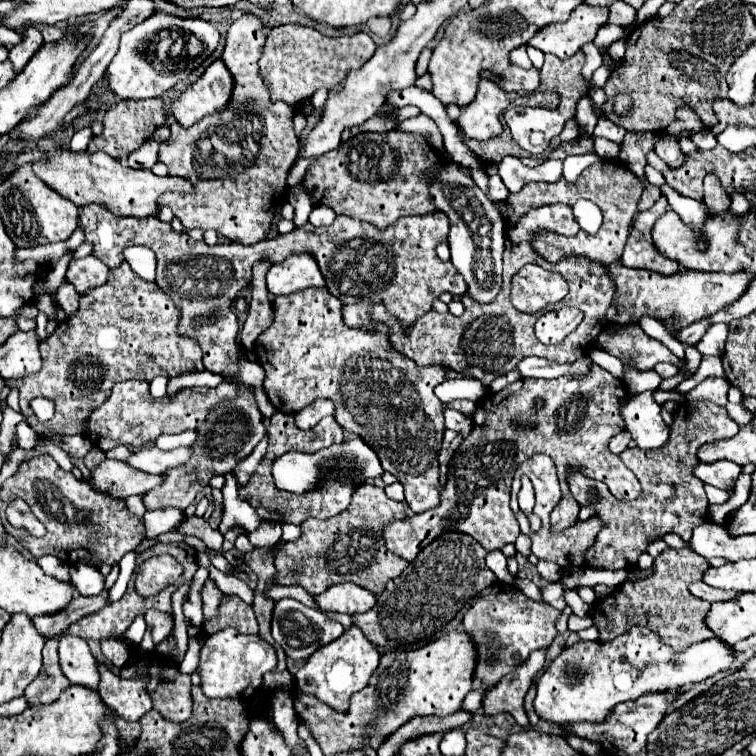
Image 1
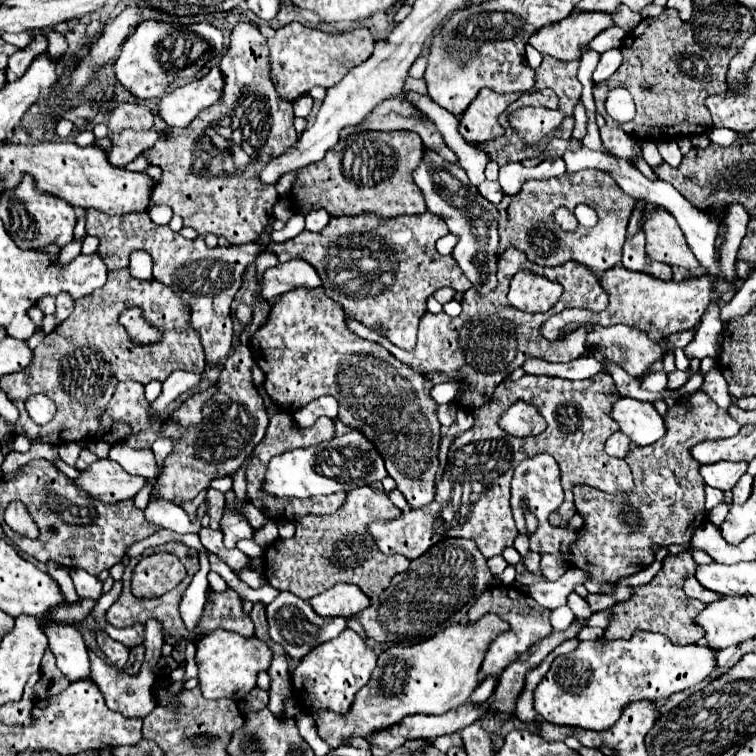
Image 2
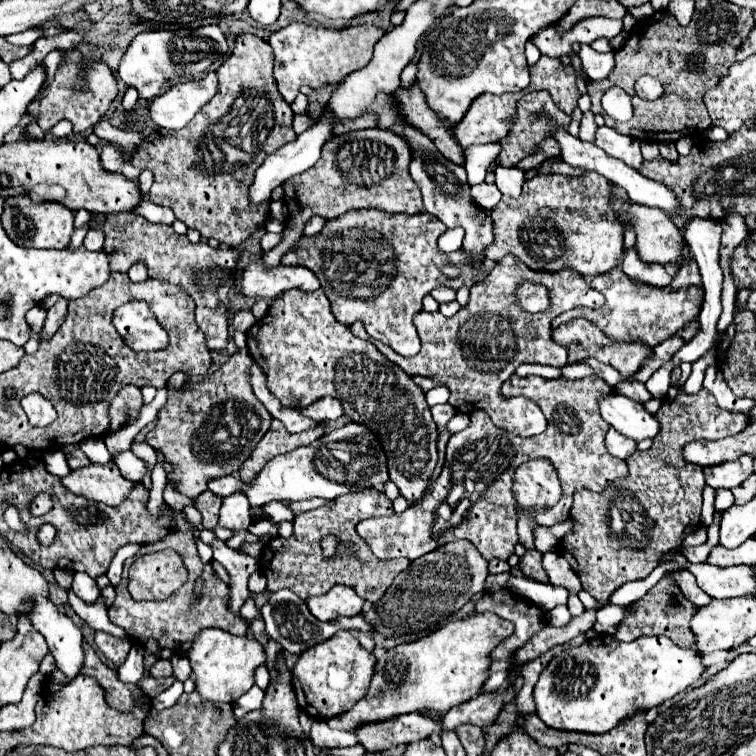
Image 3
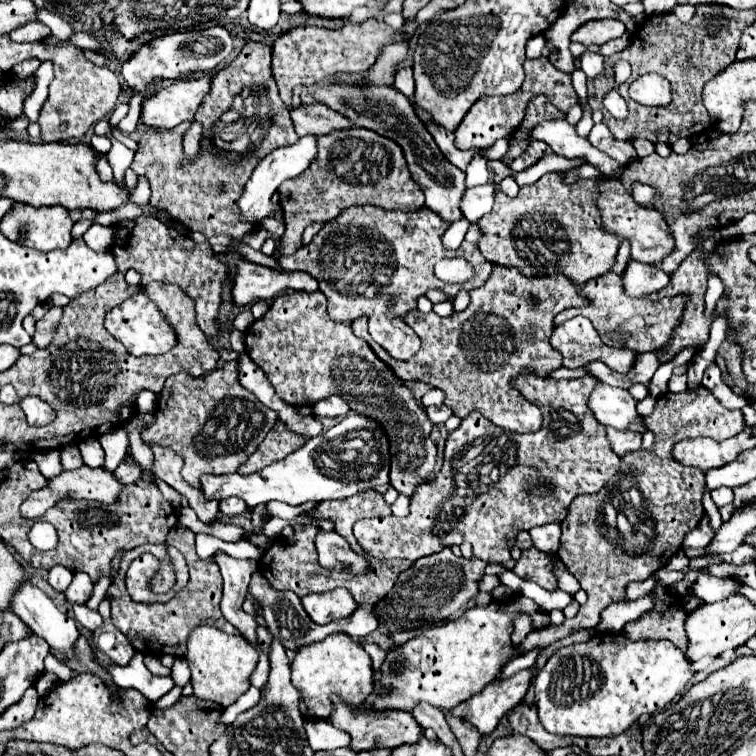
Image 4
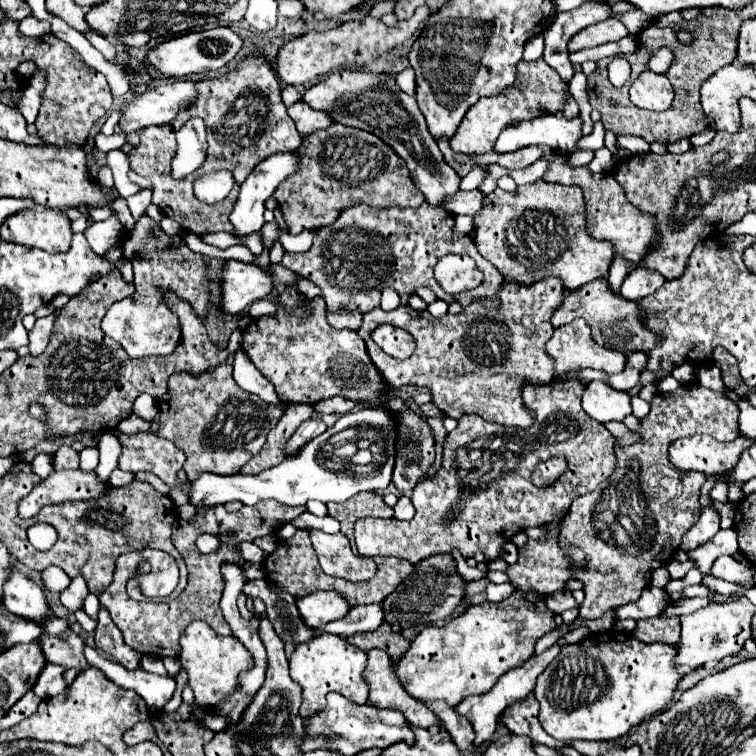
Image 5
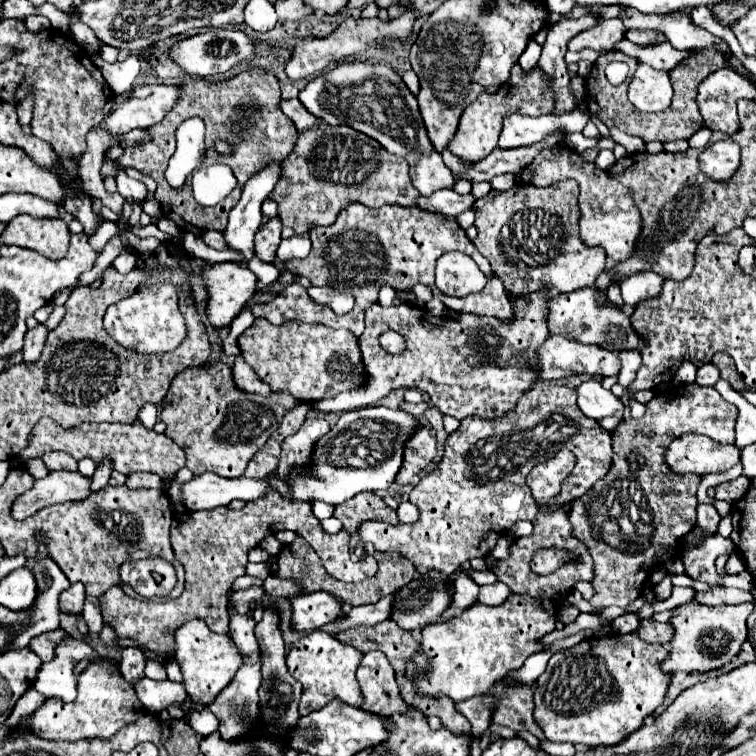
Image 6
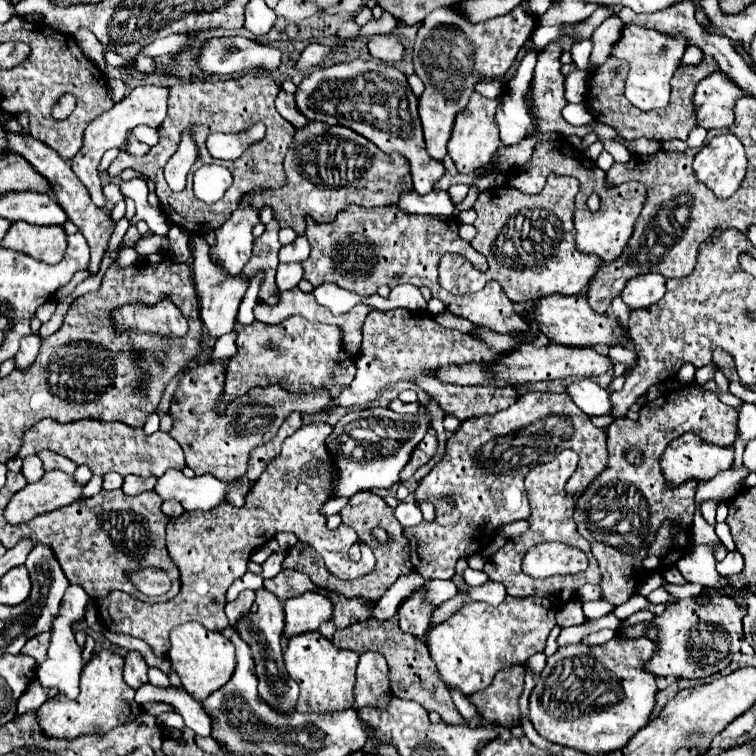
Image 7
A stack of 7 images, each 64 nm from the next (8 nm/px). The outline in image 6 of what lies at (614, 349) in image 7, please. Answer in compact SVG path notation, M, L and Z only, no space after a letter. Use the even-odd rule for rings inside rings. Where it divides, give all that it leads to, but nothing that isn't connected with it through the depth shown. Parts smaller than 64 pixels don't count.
M624 350L619 354L622 370L618 374L618 384L628 388L630 382L634 382L634 376L642 364L642 354L638 350Z

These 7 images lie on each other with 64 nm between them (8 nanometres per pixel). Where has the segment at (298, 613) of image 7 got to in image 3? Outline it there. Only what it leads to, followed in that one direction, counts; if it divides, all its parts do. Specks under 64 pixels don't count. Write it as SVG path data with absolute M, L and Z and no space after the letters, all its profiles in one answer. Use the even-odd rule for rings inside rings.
M334 586L326 594L312 596L306 600L308 608L318 620L336 620L340 616L356 616L362 612L366 600L362 600L350 586Z

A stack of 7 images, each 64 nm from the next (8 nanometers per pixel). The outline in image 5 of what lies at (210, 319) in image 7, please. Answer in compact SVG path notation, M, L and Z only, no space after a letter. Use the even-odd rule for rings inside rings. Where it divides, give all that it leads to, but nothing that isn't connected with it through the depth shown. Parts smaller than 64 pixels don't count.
M230 260L226 264L222 282L222 310L228 314L242 312L256 300L270 296L274 290L272 274L254 264L244 264L236 260Z

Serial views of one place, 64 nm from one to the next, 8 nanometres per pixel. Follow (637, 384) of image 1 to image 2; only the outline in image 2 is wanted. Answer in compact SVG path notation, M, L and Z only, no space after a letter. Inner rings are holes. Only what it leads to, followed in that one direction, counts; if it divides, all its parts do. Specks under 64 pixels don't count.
M650 372L640 378L640 388L648 392L660 392L666 388L666 372Z

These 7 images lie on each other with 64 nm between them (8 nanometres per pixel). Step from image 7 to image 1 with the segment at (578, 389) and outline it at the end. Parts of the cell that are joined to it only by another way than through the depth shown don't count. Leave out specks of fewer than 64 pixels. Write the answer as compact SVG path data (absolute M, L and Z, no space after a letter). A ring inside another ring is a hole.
M642 392L628 398L628 404L620 410L626 420L626 430L642 450L660 450L668 444L670 428L660 416L660 404L654 400L654 392Z

